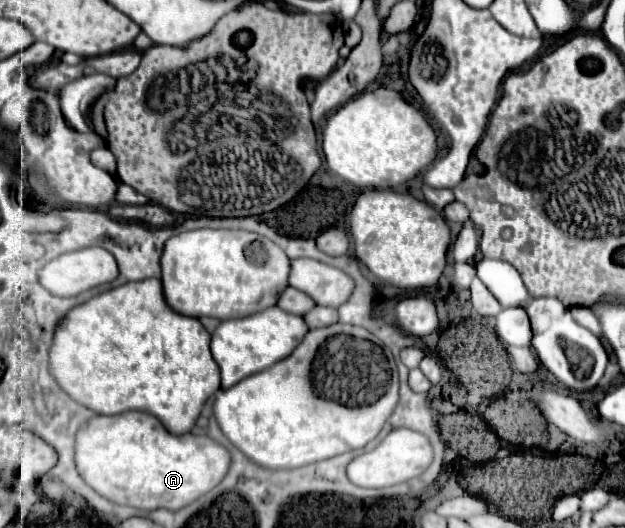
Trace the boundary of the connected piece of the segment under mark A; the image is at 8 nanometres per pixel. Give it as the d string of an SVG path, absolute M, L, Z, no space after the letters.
M148 412L94 416L76 436L76 466L100 496L140 510L180 510L216 488L230 468L230 452L208 436L170 434Z

